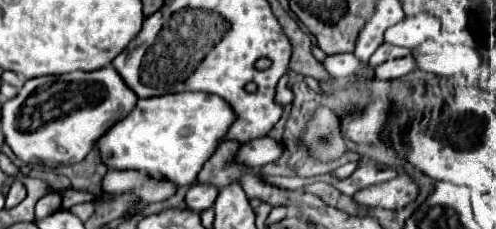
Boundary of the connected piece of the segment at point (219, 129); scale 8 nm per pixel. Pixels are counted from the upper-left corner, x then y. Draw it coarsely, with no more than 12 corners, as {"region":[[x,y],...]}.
{"region":[[213,93],[139,99],[97,141],[107,167],[183,187],[225,141]]}

